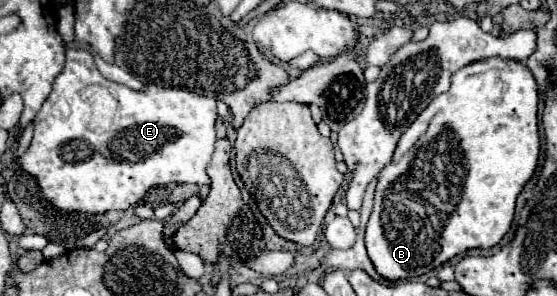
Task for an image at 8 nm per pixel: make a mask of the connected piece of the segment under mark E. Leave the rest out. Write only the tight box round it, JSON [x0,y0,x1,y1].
[19,49,217,215]

